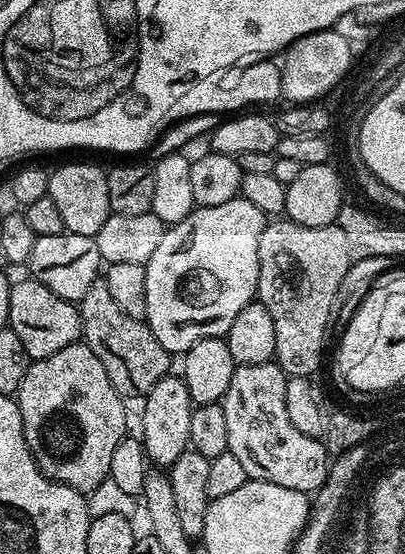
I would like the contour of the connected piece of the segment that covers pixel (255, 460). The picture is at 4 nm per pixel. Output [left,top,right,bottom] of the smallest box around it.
[221,361,329,493]

